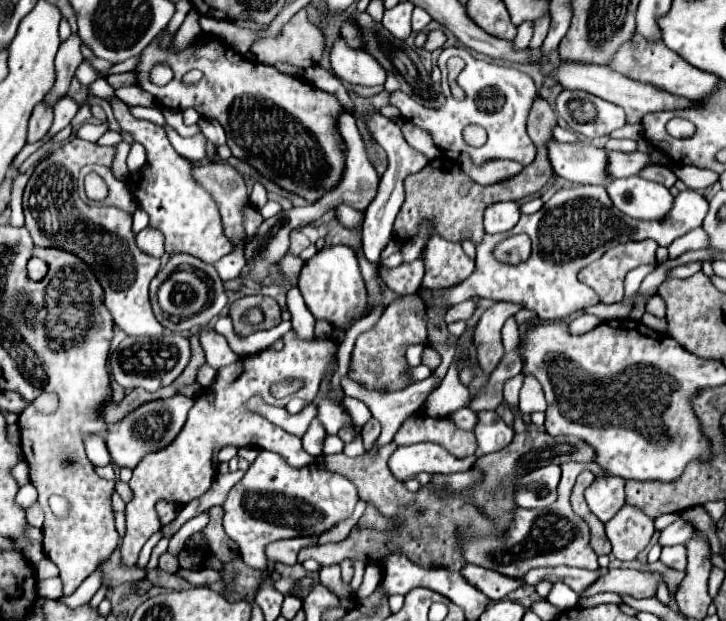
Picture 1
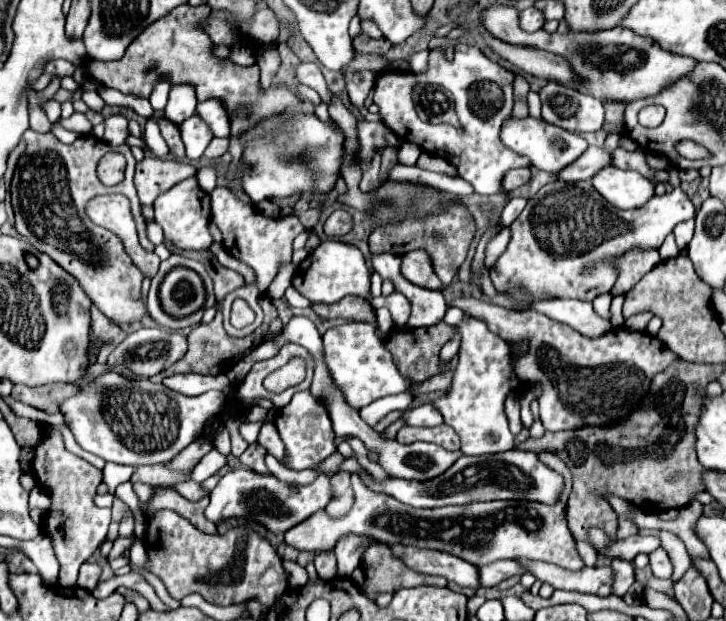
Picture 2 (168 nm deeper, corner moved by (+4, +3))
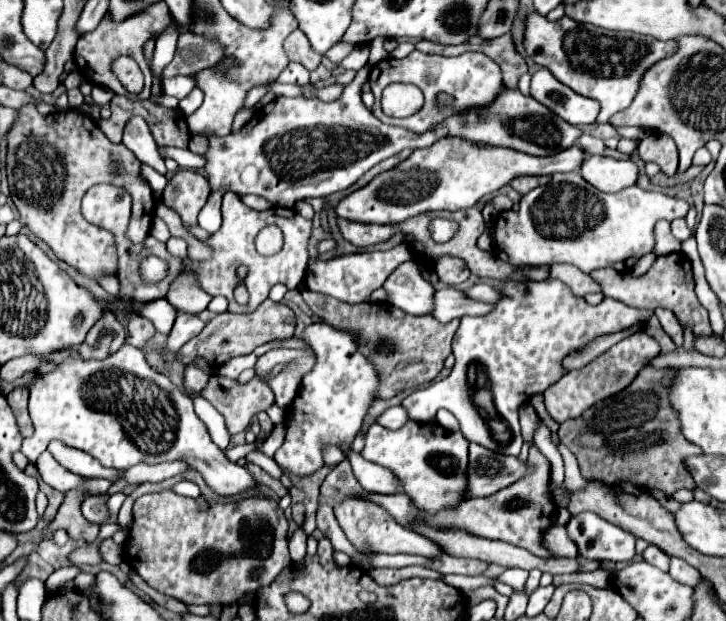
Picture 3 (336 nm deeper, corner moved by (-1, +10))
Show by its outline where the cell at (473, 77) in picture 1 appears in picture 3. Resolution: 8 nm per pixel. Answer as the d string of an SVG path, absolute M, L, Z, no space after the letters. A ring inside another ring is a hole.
M413 50L407 58L397 60L397 58L385 58L379 64L375 64L371 68L369 74L369 84L371 84L371 92L375 94L375 106L373 106L373 114L385 122L385 124L393 124L393 126L403 126L411 132L423 134L435 126L439 126L447 116L453 116L455 112L467 112L467 108L483 108L483 104L491 104L491 100L495 100L495 96L499 96L499 88L503 88L503 74L499 64L495 64L495 60L491 60L487 54L483 52L463 52L461 56L455 58L447 58L447 56L437 56L437 54L425 54L419 50ZM391 82L411 82L417 84L421 88L421 92L425 94L425 104L419 112L407 116L407 118L393 118L383 114L381 110L381 92L385 86L389 86ZM439 92L447 92L455 98L451 112L439 112L435 110L435 96Z

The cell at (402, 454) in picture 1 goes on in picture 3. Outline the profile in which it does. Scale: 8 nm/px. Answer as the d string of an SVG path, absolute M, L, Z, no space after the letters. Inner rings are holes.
M409 420L409 424L399 430L373 424L365 434L365 448L361 456L393 470L415 506L425 512L437 512L447 506L457 506L463 500L463 488L467 484L467 446L469 442L461 432L445 430L439 424Z

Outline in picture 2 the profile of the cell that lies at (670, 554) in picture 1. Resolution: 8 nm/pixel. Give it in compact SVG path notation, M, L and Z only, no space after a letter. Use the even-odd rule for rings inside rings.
M662 547L654 549L648 557L650 557L650 569L652 569L654 577L668 579L672 575L672 563L670 563L670 559Z

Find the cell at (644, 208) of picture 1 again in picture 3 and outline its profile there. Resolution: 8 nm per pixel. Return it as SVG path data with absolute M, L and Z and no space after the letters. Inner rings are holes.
M589 156L581 166L581 176L601 192L619 192L637 184L639 168L633 160Z

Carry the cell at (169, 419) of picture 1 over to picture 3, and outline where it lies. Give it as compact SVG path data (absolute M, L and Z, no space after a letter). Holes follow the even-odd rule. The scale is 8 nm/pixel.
M123 344L115 354L105 360L65 360L55 370L43 374L31 386L29 398L29 414L35 426L35 434L23 440L21 452L35 462L41 452L47 450L51 440L63 440L67 446L85 450L93 458L97 458L107 468L131 468L139 462L159 464L167 460L187 460L191 466L201 472L205 484L217 496L235 496L245 490L259 488L255 476L239 464L229 462L223 452L211 442L205 424L197 418L193 410L193 398L187 396L177 384L173 384L167 376L155 372L147 362L139 348Z

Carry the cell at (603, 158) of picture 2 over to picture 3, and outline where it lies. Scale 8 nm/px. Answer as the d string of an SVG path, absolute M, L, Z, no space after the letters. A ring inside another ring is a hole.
M443 138L433 146L415 150L397 168L375 176L365 188L345 196L335 212L341 218L361 224L399 224L429 210L463 210L475 206L483 196L497 192L515 176L541 176L555 172L579 172L585 152L571 146L553 156L529 156L509 148L475 144L459 138Z

